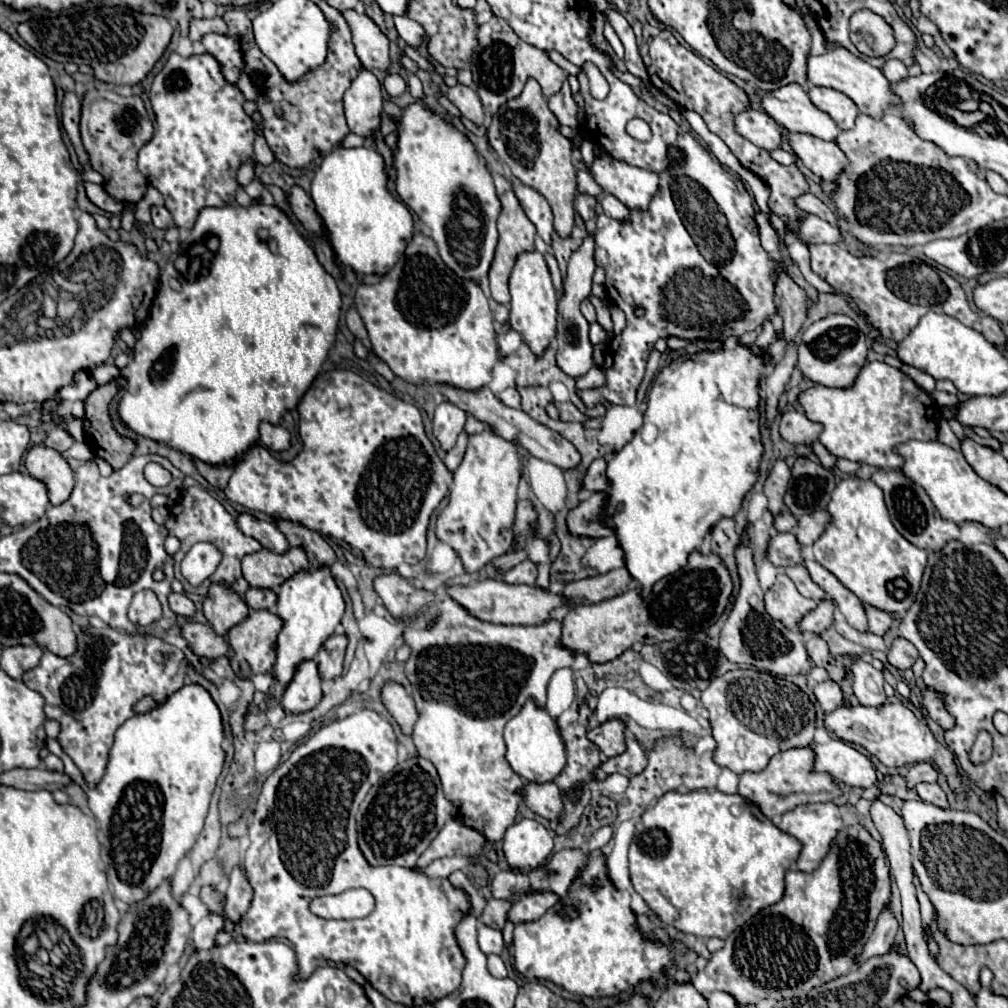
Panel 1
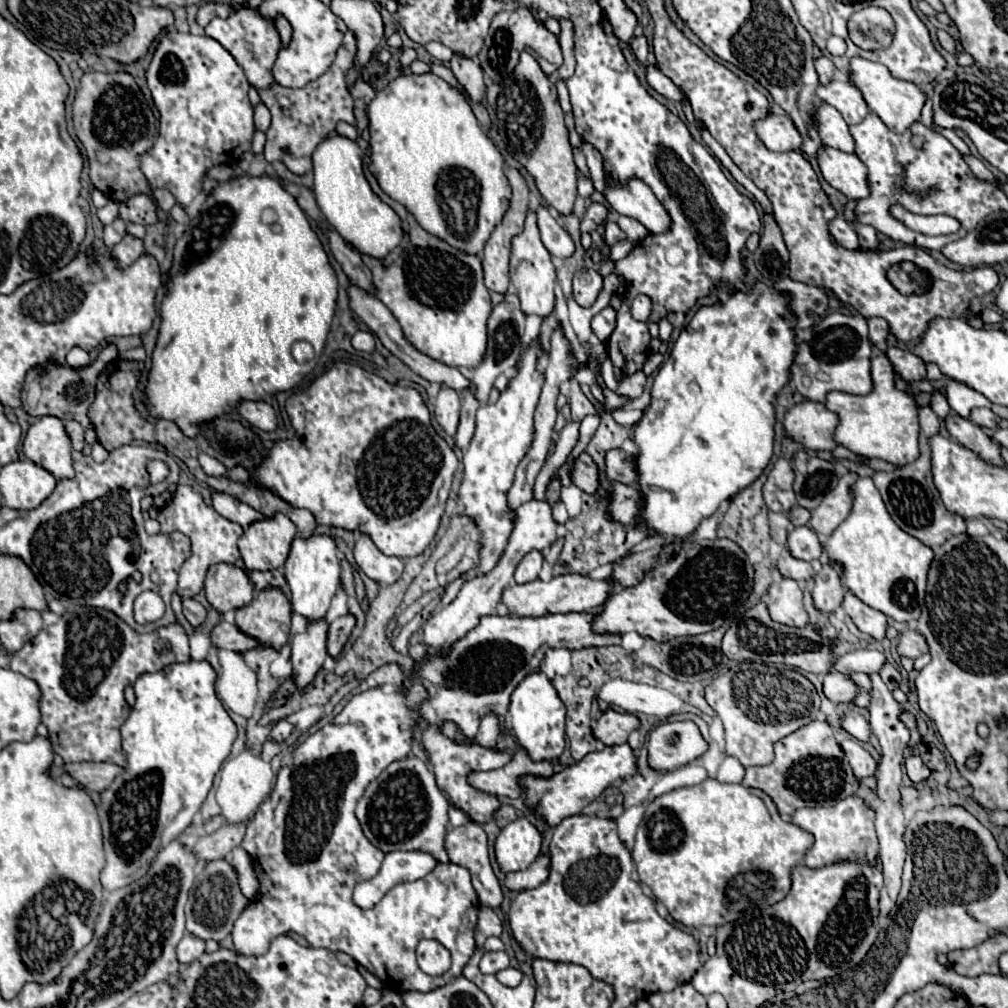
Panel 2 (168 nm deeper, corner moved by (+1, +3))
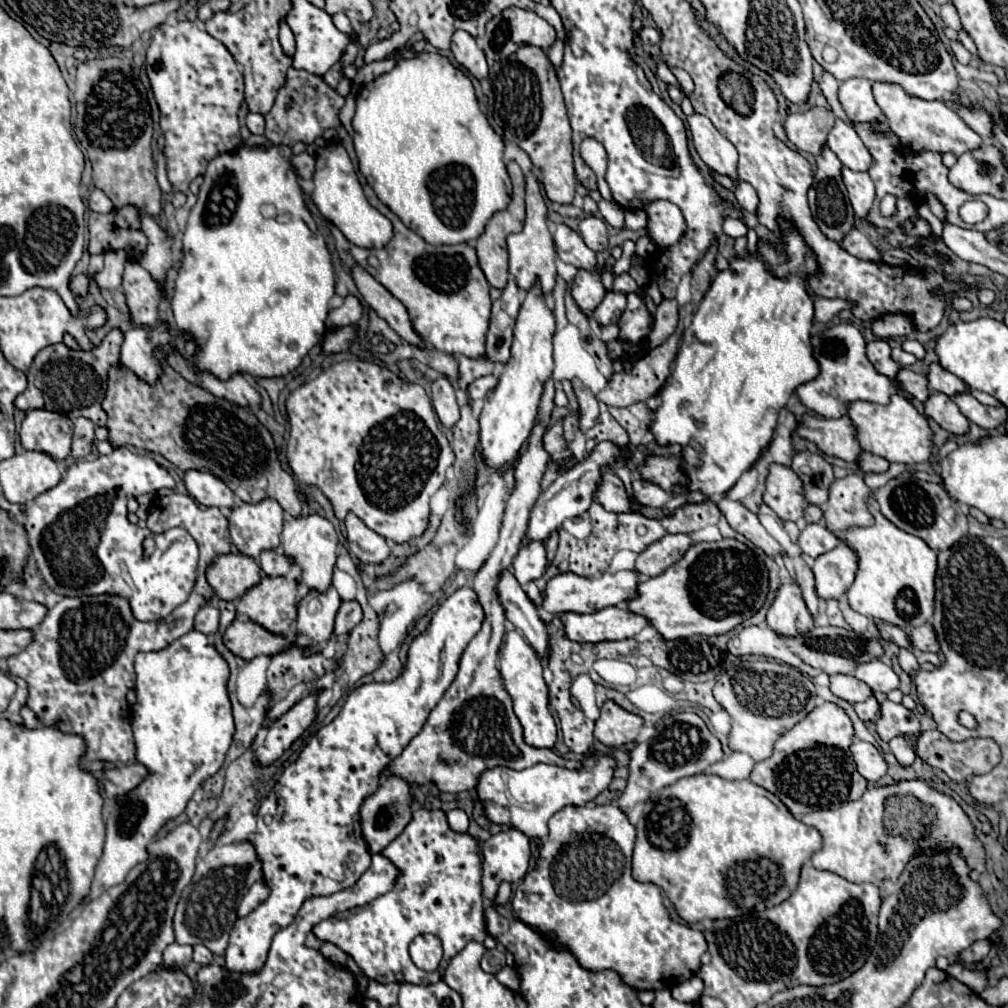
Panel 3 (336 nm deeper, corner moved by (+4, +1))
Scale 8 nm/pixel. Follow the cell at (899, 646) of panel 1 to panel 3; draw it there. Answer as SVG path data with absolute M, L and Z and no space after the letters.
M925 623L921 627L913 627L909 633L909 641L913 645L913 649L917 651L939 651L939 643L935 639L935 631L931 631L931 625Z

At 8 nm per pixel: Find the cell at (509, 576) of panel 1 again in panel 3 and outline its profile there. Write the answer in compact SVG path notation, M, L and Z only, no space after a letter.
M529 543L527 547L521 547L517 557L513 559L513 575L521 585L525 585L539 579L545 571L545 565L547 557L543 543Z

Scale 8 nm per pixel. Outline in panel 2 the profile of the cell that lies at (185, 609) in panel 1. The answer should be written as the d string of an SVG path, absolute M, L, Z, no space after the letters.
M184 599L182 609L184 609L184 617L190 621L192 627L200 627L204 623L206 609L196 599Z

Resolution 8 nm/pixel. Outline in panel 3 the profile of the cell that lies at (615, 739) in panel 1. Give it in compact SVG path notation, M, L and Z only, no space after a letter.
M605 701L601 707L601 717L595 721L595 739L607 747L629 745L637 739L643 719L639 715L627 713L613 701Z

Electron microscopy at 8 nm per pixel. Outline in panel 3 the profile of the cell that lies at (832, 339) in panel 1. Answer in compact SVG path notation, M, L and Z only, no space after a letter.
M841 323L841 325L833 325L829 329L823 331L819 345L813 347L813 357L819 363L819 375L797 387L797 395L801 399L801 403L823 415L823 417L841 417L845 415L845 405L849 401L871 401L871 403L889 403L889 397L895 391L893 383L887 377L881 377L869 363L867 355L865 355L865 339L863 333L851 325L851 323Z

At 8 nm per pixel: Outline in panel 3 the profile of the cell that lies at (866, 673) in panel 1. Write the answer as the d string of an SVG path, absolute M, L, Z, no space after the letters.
M885 699L879 707L879 717L875 719L877 735L881 741L889 743L899 735L913 735L919 733L919 717L915 717L909 709L899 703Z

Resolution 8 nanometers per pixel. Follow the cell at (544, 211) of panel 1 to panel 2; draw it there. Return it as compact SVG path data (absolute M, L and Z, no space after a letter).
M540 205L540 209L536 209L536 215L538 215L538 227L540 227L540 233L542 233L544 247L554 257L560 257L560 259L570 257L574 253L574 241L572 241L570 233L566 233L562 229L562 225L552 217L550 209Z

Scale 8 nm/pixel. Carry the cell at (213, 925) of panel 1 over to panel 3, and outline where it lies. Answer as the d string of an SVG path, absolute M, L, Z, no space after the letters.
M171 943L163 951L163 965L167 969L183 969L191 959L193 959L193 947L191 945Z

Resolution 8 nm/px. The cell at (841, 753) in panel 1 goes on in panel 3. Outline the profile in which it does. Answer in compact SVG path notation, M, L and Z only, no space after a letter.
M855 739L851 745L851 753L857 763L857 771L867 781L879 781L887 773L887 763L883 761L881 753L871 743Z

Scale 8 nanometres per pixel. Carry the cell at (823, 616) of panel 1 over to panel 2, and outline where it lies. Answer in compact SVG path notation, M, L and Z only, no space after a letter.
M834 561L824 563L822 569L814 575L812 599L820 611L836 611L842 605L844 587L840 583L840 577L842 577L842 569L838 569Z

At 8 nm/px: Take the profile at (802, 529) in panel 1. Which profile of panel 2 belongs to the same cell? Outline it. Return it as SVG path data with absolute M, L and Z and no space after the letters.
M846 473L838 485L824 497L824 501L818 505L818 509L812 511L812 519L810 519L810 527L818 533L818 535L830 535L852 511L852 501L854 501L854 493L852 493L852 485L858 479L856 473Z

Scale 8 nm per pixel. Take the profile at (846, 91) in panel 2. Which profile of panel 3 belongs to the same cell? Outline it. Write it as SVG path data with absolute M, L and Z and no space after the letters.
M847 79L839 85L839 101L853 123L881 119L883 113L879 111L869 79Z

